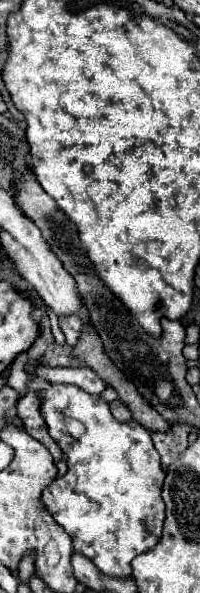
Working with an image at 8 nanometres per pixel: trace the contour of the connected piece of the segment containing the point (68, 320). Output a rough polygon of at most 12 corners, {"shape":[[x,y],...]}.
{"shape":[[61,315],[59,325],[67,345],[73,347],[81,333],[77,315]]}

